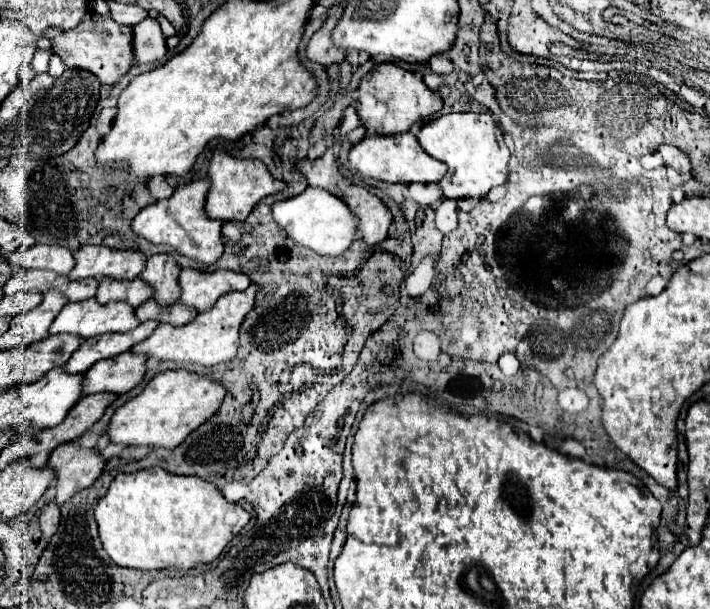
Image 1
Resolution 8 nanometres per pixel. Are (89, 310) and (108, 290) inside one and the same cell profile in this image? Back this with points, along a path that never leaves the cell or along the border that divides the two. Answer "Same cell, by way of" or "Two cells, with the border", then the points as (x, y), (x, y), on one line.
Two cells, with the border (94, 297), (97, 299), (97, 302), (100, 302), (102, 305), (108, 305), (109, 302), (126, 302), (126, 305), (129, 305), (131, 308), (134, 309)

